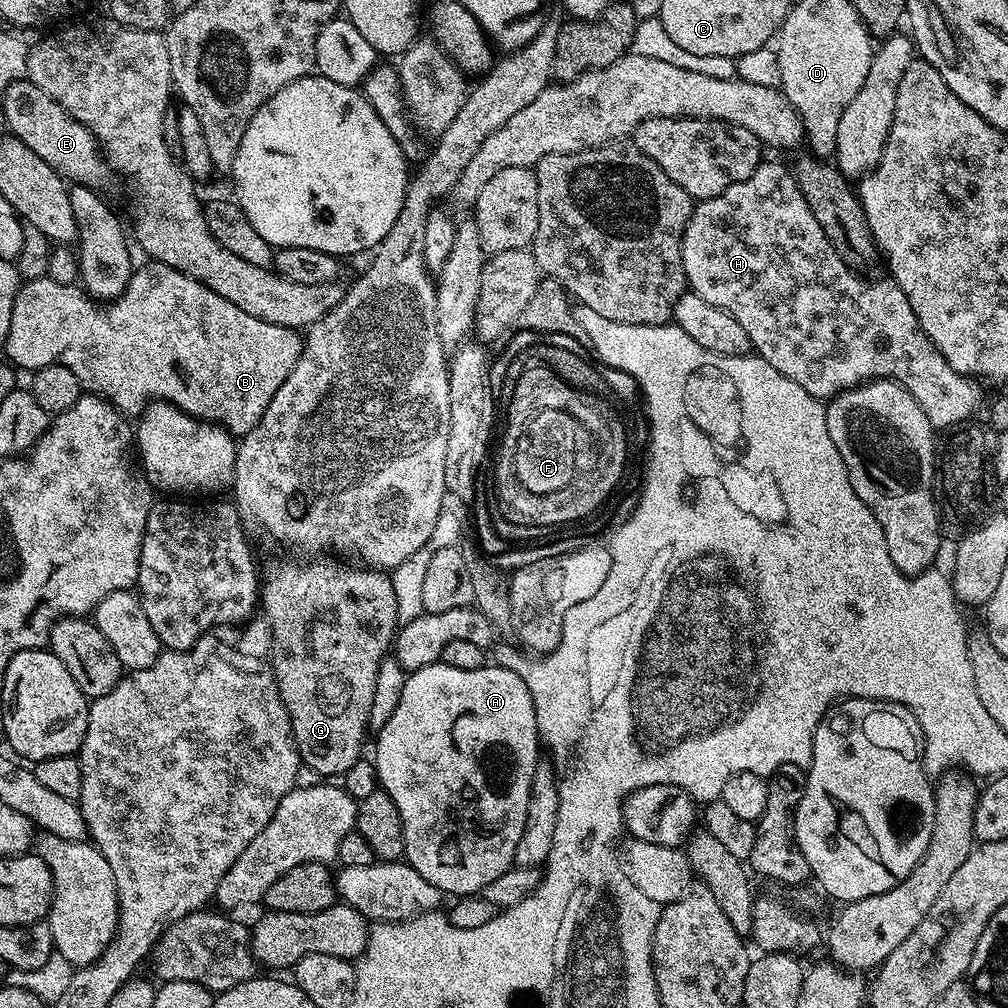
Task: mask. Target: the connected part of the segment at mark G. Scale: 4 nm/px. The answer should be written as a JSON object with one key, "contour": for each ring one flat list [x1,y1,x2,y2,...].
{"contour":[[316,560,303,568,300,564,276,564,268,572,268,581,262,584,262,612,269,626,272,627,272,672,276,676,276,685,280,691,282,702,290,714,292,723,292,738,296,742,296,749,300,752,303,767,313,768,317,777,340,778,354,766,354,762,361,759,364,748,364,732,369,731,368,719,370,706,374,706,374,686,378,682,378,666,389,655,394,644,394,637,398,631,396,619,400,616,400,604,396,601,396,588,387,571,355,566,347,568,336,560]]}

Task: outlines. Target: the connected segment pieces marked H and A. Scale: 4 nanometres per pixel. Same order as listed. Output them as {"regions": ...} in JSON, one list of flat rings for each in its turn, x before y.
{"regions":[[[761,162,754,170,754,174,750,174,750,178,730,186,720,196,699,201,692,209,692,216,688,220,680,245,682,246,682,266,687,287,691,291,697,292,710,306,729,312,742,326,742,330,746,330,755,355,770,362,770,366,774,366,774,370,778,370,778,374,786,374,786,378,798,382,798,386,802,386,802,390,814,394,819,400,827,401,829,398,839,396,841,392,847,392,848,389,869,380,887,378,898,381,907,392,914,394,914,400,918,402,918,406,922,406,922,410,926,410,926,418,930,418,933,429,947,430,958,424,971,421,975,417,972,415,979,410,980,399,984,396,983,390,980,389,983,388,981,381,962,375,958,370,954,370,954,366,950,366,950,362,946,362,946,358,942,358,942,354,934,346,934,342,930,342,930,338,922,330,914,310,910,310,910,302,906,298,906,294,902,294,902,290,895,280,891,278,863,280,860,277,863,275,852,269,840,257,838,250,834,250,830,238,826,238,822,226,818,226,818,218,814,218,814,214,810,214,810,206,806,206,806,198,802,198,802,190,796,184,795,175,789,169,787,172,782,165]],[[442,663,427,664,417,672,411,673,402,686,402,698,398,698,398,706,394,706,394,714,390,714,390,722,378,730,380,736,376,740,376,756,374,763,380,779,379,787,394,798,394,806,398,806,398,814,404,819,404,856,406,863,414,868,430,884,443,894,452,898,475,896,483,893,494,878,504,878,506,870,515,865,514,850,518,850,518,838,522,838,522,830,528,817,530,790,534,782,536,765,541,763,540,748,542,741,536,725,534,702,530,698,530,690,522,678,509,668,485,666,478,670,454,670,454,666]]]}

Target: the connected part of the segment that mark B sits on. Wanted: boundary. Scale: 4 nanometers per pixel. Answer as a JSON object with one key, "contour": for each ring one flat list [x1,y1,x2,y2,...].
{"contour":[[148,260,133,271,125,292,114,302,97,302,83,287,62,285,48,275,23,281,14,298,14,310,10,310,10,330,2,352,20,370,51,364,74,370,81,389,104,397,125,417,139,417,153,401,164,401,243,438,258,426,266,406,278,394,278,386,298,366,303,349,304,340,297,329,262,322,262,318,238,310,234,302,226,302,222,294,214,294,196,277]]}

